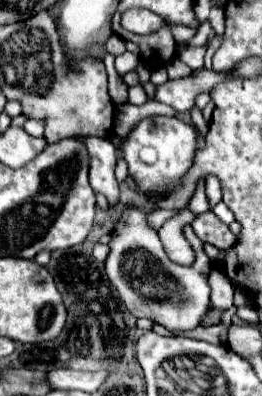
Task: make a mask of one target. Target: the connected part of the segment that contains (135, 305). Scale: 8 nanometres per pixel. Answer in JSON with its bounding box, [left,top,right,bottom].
[106,209,212,331]

